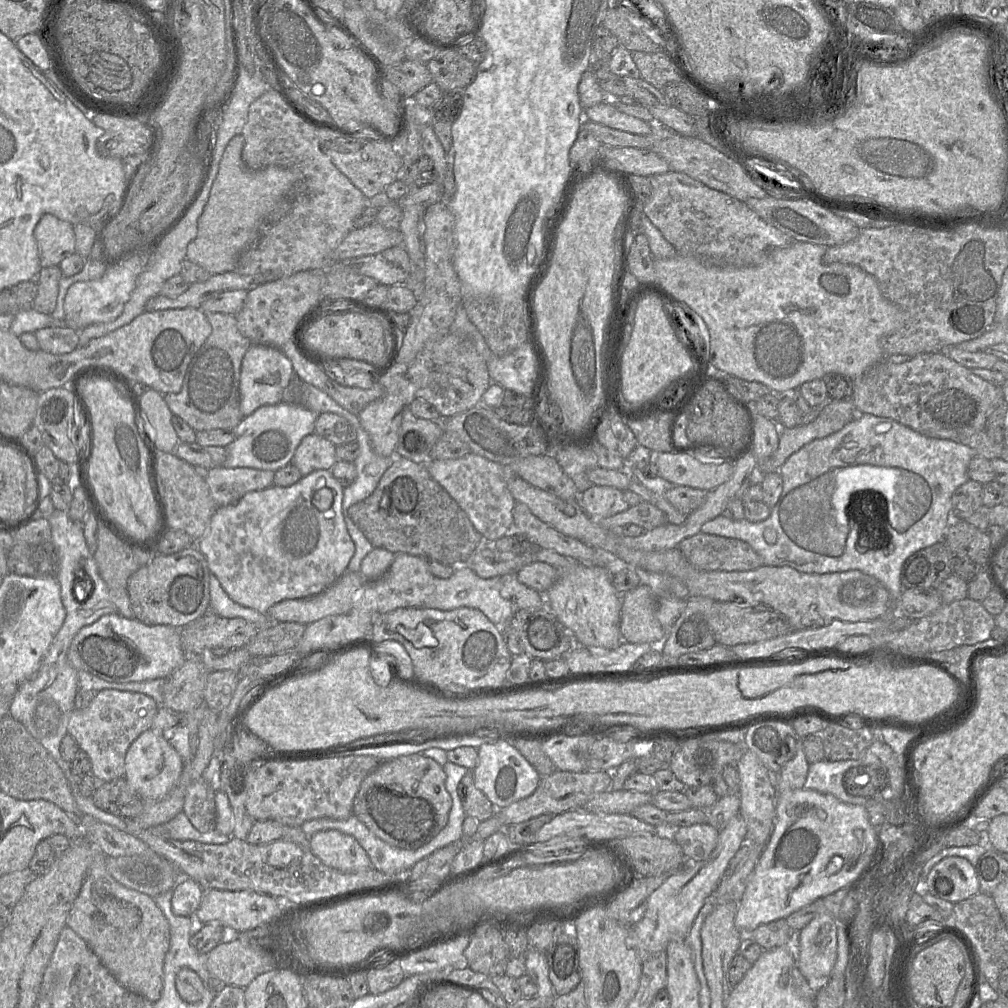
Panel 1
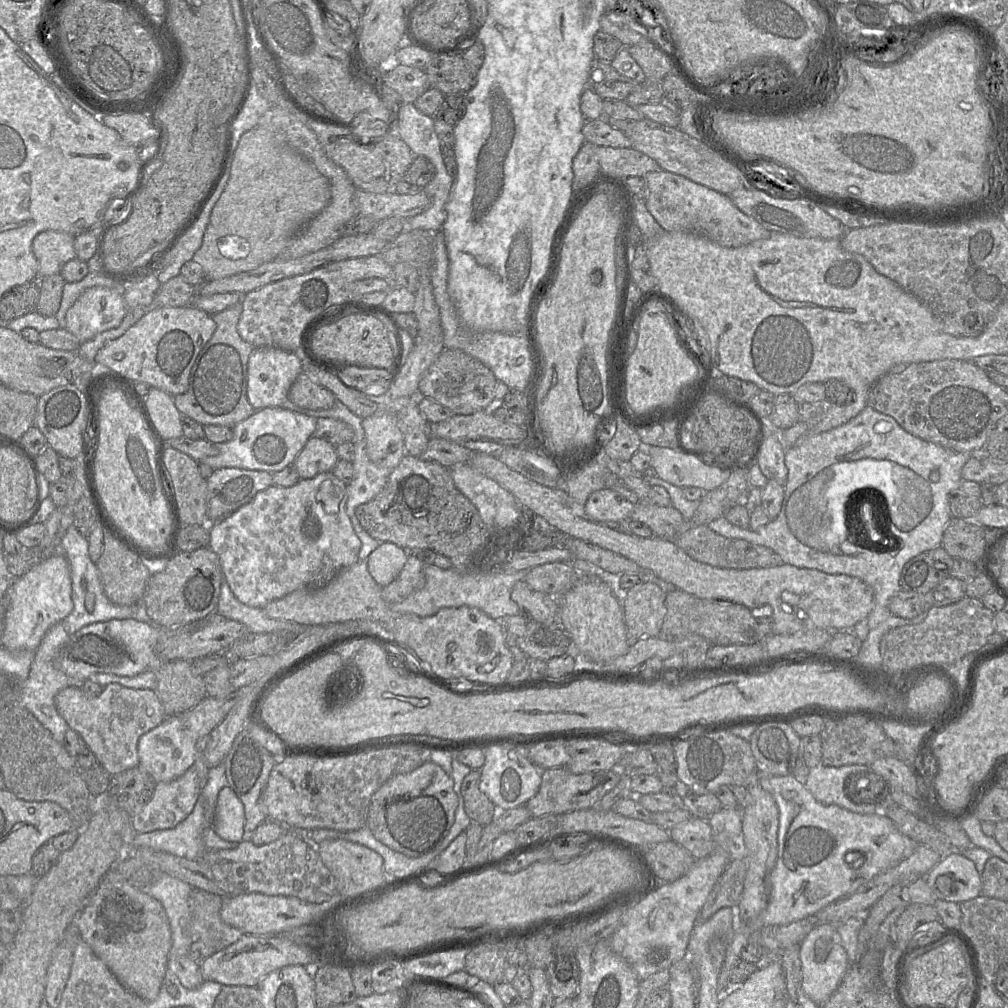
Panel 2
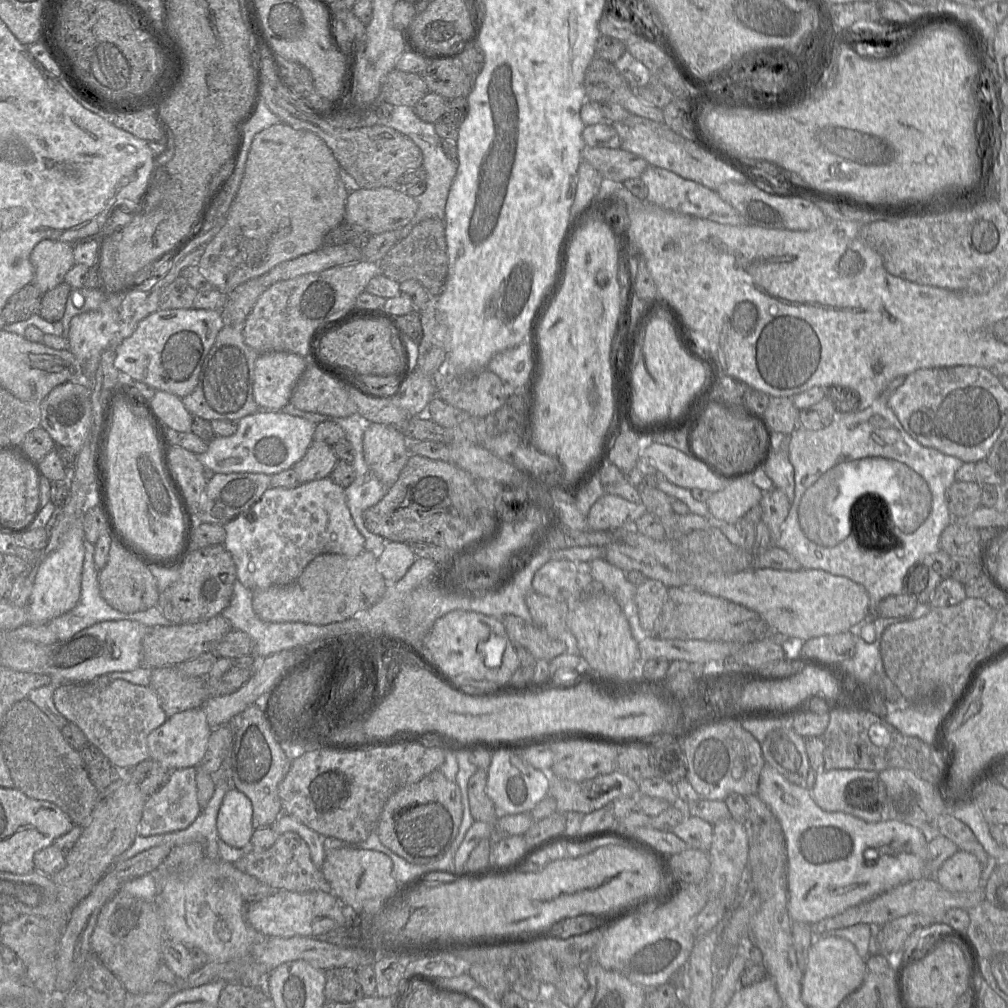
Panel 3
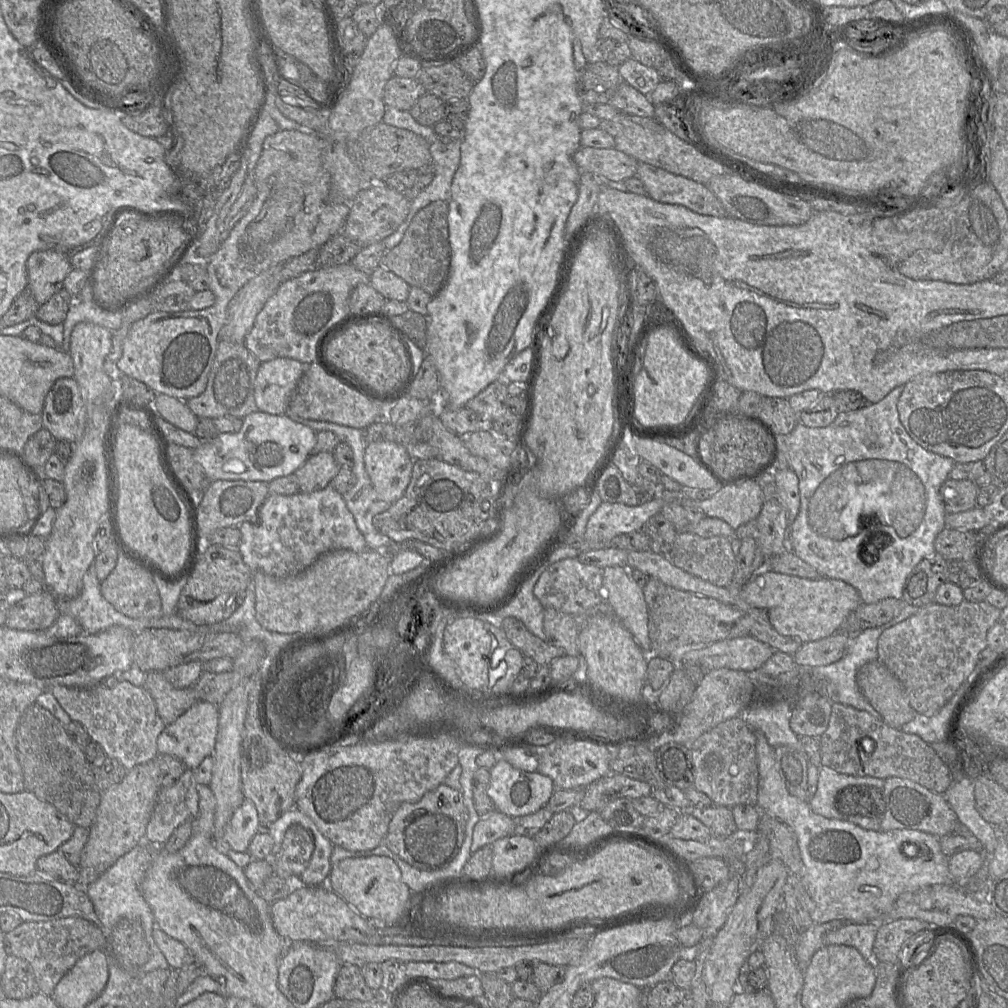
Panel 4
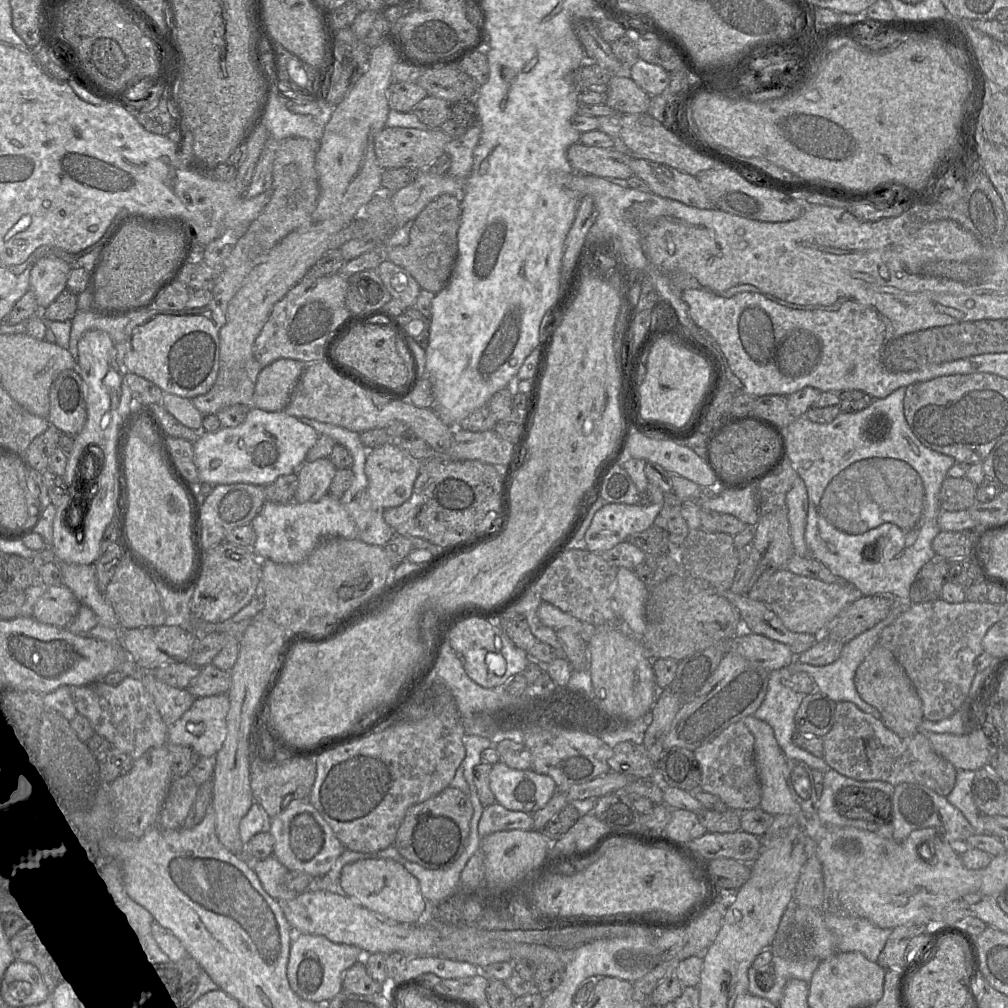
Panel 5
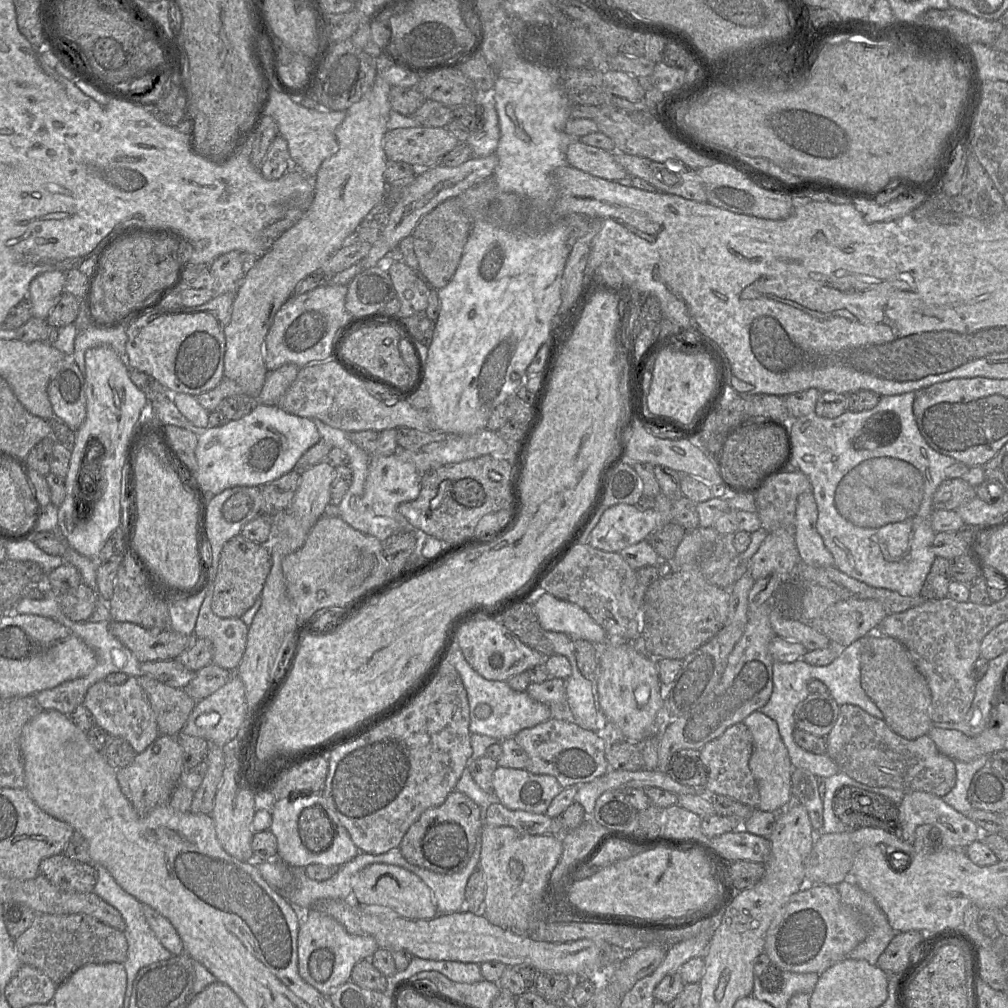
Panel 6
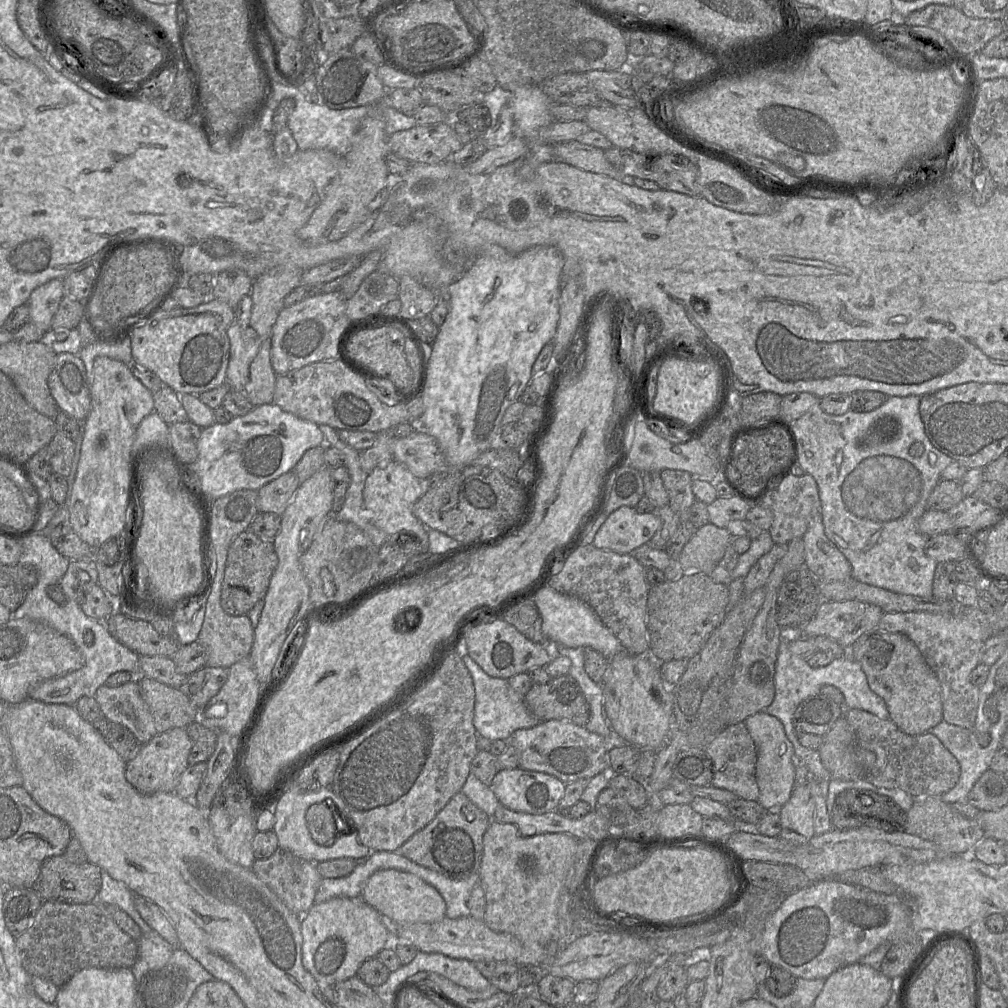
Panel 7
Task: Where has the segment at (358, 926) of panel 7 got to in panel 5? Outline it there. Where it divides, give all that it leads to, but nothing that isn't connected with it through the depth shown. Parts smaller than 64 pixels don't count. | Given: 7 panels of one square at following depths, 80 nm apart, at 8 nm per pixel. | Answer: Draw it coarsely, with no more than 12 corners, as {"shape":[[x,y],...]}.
{"shape":[[294,933],[290,988],[327,1004],[347,969],[364,955],[356,946]]}

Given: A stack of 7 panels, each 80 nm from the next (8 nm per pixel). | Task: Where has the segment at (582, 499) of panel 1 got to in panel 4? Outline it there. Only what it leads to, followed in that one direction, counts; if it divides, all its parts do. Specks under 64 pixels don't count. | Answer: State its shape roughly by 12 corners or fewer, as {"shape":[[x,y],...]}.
{"shape":[[664,497],[637,506],[602,502],[586,525],[589,549],[641,530]]}

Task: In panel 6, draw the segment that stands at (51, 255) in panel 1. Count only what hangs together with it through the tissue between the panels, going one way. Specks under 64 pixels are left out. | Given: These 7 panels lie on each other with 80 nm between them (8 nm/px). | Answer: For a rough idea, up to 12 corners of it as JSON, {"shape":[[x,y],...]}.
{"shape":[[66,272],[35,277],[32,316],[46,319],[64,292]]}

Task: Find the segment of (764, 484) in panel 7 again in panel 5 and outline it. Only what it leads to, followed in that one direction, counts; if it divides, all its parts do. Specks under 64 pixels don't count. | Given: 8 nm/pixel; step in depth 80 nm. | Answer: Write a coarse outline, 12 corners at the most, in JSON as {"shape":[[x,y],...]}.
{"shape":[[745,421],[708,452],[725,479],[754,480],[783,455],[776,429]]}

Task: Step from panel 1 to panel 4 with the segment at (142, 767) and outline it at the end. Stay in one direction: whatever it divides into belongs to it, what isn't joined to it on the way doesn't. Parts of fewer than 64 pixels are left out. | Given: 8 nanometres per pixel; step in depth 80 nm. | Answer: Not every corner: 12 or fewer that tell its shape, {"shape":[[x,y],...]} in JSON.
{"shape":[[195,702],[157,739],[196,769],[213,755],[219,705]]}

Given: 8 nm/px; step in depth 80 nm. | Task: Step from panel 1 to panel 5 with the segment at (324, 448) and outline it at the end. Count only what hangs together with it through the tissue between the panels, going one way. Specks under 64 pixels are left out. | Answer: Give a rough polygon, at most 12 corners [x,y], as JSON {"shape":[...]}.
{"shape":[[329,458],[297,469],[294,502],[328,494],[336,470]]}

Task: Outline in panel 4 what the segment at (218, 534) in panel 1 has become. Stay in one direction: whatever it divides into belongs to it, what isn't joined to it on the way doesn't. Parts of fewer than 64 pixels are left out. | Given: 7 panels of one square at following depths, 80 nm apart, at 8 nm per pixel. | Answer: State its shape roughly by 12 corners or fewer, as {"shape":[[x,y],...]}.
{"shape":[[269,494],[239,526],[251,571],[368,550],[343,496]]}

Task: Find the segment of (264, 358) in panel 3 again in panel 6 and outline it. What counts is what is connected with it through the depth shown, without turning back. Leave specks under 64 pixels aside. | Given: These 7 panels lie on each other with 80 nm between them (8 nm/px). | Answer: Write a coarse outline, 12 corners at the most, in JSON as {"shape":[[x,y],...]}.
{"shape":[[284,364],[268,371],[257,403],[278,405],[300,368]]}

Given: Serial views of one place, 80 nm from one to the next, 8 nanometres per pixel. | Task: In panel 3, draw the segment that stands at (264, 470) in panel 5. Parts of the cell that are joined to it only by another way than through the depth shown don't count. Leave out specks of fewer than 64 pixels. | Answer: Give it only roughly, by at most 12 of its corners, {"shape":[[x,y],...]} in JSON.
{"shape":[[258,410],[198,461],[215,474],[292,468],[316,424]]}

